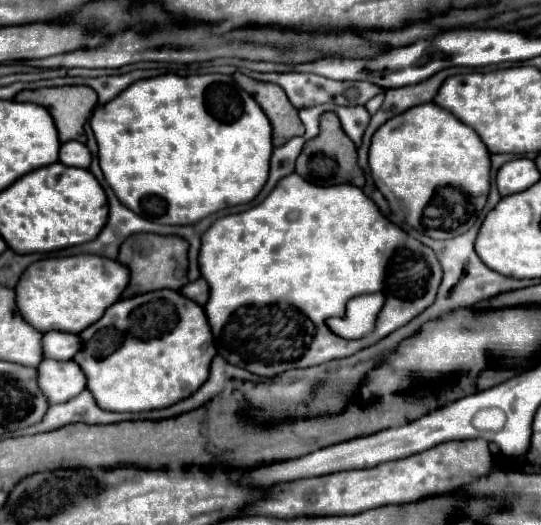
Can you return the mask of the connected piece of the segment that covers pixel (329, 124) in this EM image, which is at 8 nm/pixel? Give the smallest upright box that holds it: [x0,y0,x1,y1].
[306,113,364,187]

